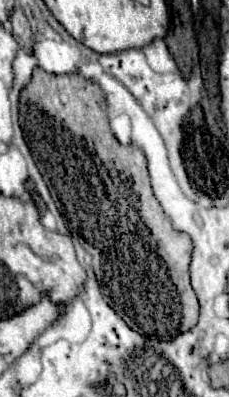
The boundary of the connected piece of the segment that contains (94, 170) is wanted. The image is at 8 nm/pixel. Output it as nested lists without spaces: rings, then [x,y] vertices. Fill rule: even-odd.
[[[35,67],[31,81],[21,91],[19,125],[23,129],[23,137],[31,149],[35,165],[45,177],[47,187],[55,191],[63,207],[67,229],[75,239],[79,239],[83,249],[91,253],[91,265],[107,303],[111,303],[111,307],[127,321],[131,329],[143,331],[147,337],[171,339],[191,329],[199,317],[199,301],[189,277],[193,243],[187,233],[173,229],[171,219],[165,215],[161,203],[153,195],[143,151],[133,143],[119,143],[107,121],[107,105],[101,87],[79,73],[53,75],[41,67]],[[85,141],[95,143],[93,147],[101,161],[97,161],[95,153],[87,149]]]

